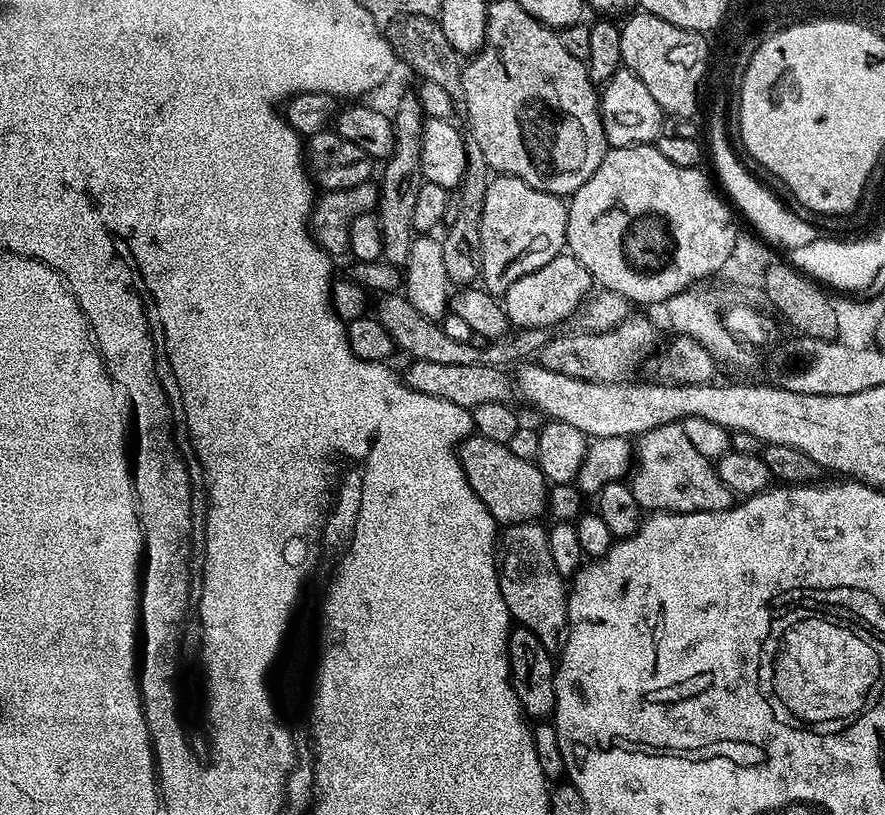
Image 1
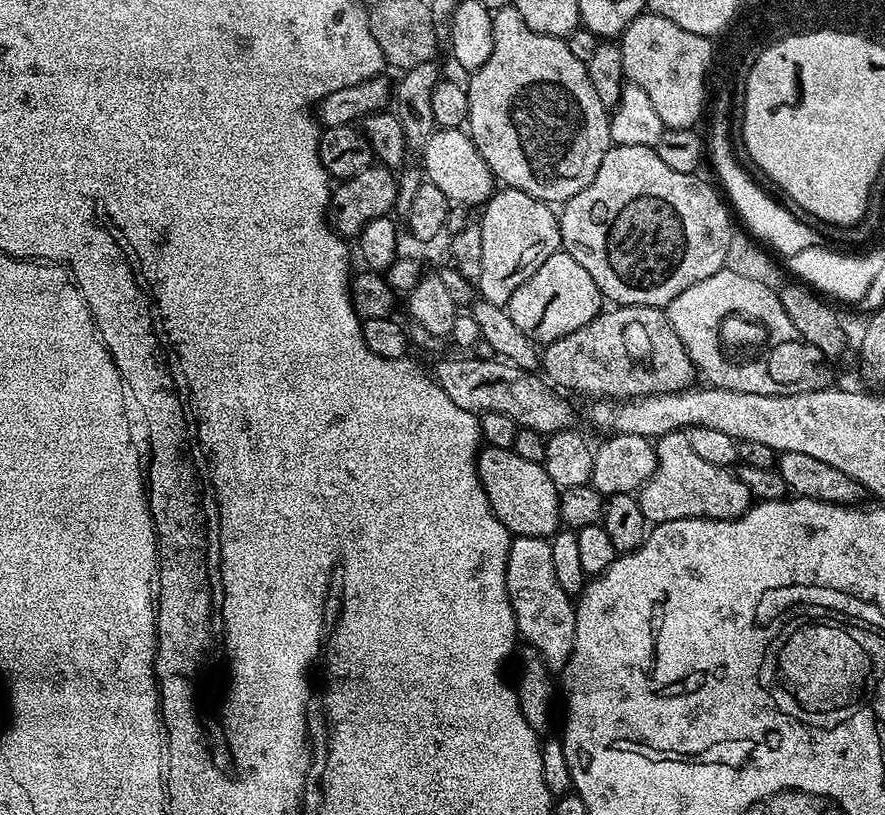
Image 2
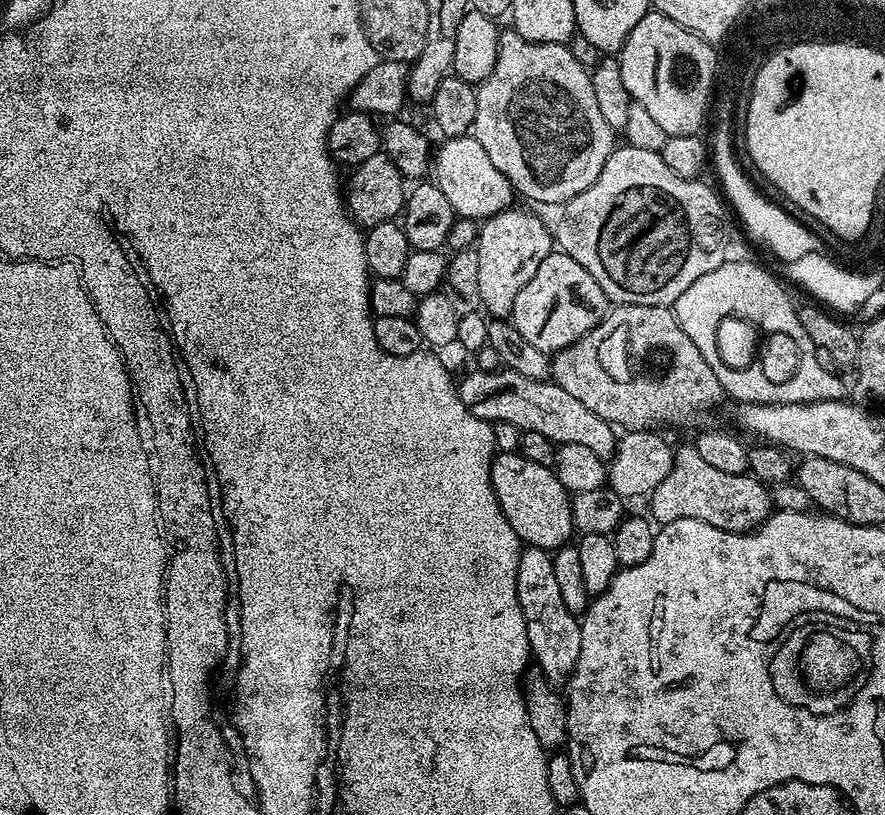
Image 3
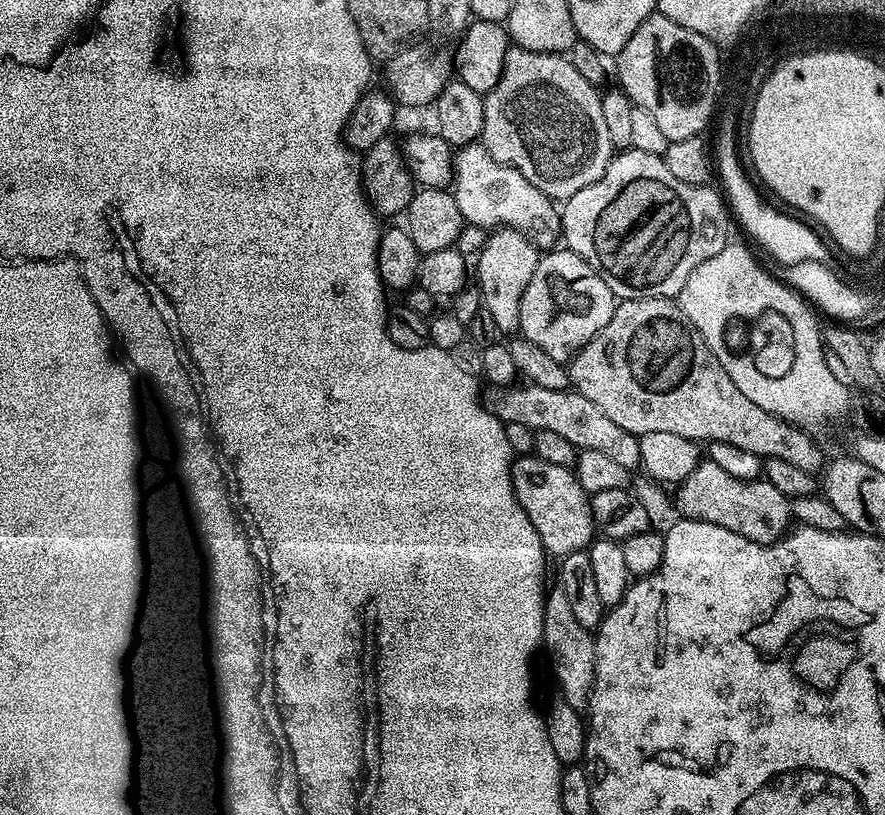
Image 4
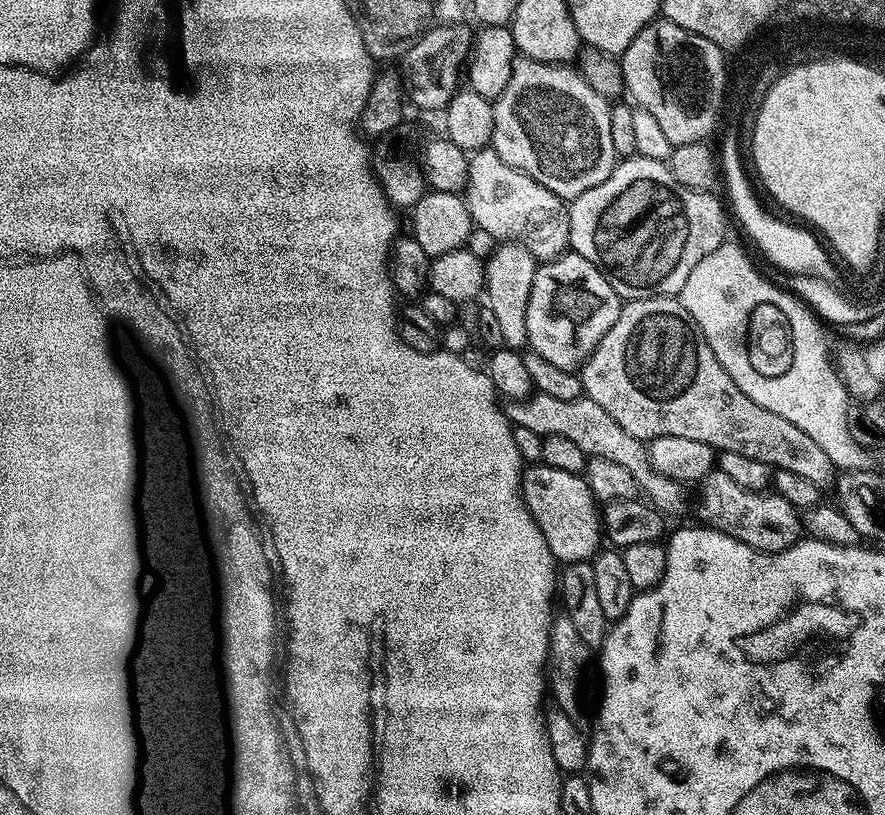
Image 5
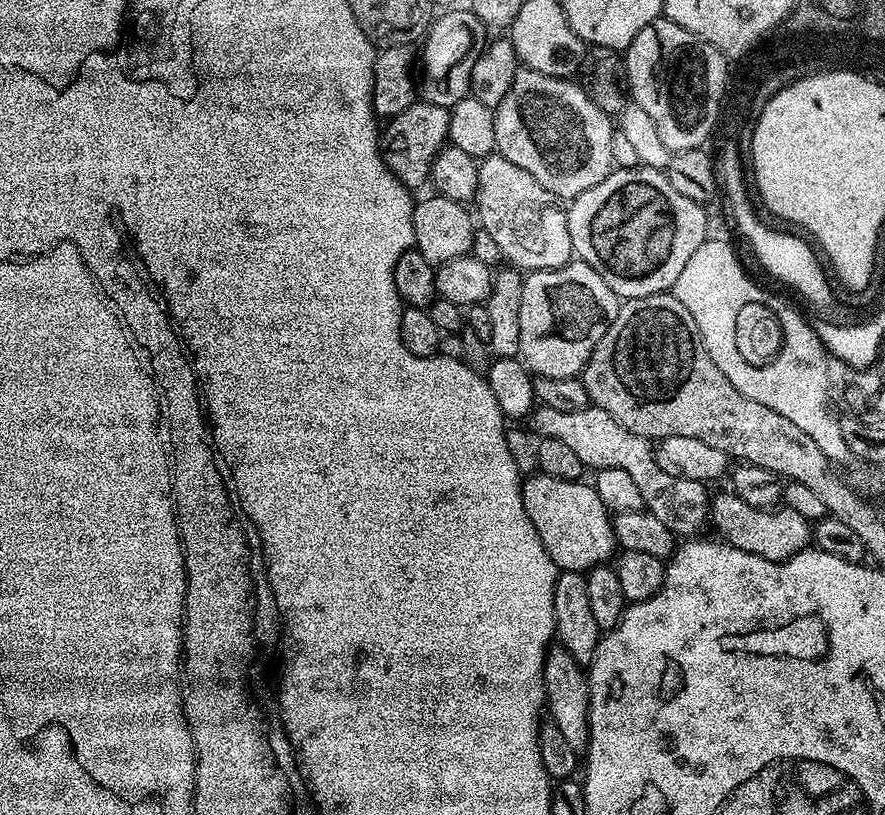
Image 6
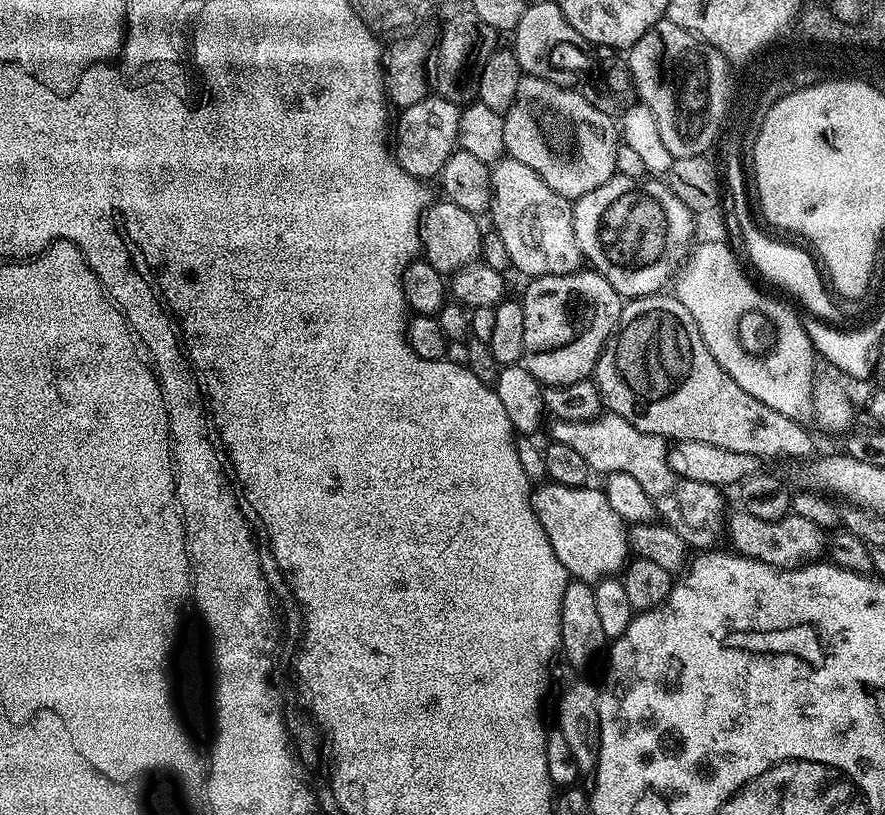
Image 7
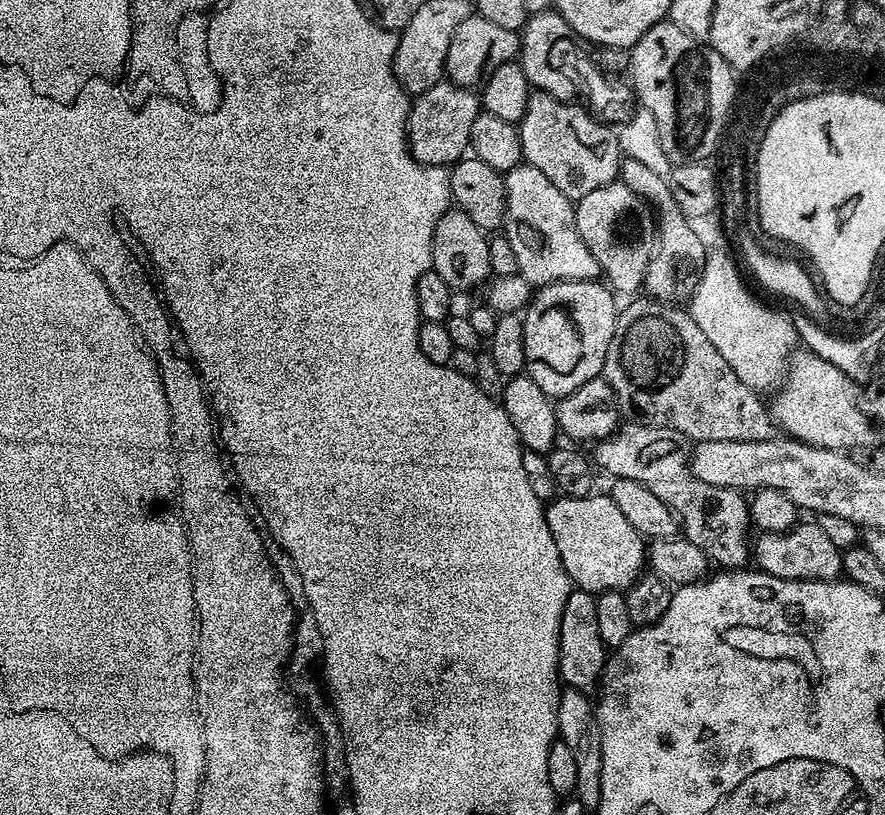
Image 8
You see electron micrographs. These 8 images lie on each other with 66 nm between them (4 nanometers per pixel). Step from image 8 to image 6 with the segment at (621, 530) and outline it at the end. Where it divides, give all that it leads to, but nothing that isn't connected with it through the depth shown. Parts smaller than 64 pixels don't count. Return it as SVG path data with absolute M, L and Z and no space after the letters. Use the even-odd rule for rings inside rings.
M532 474L522 484L526 514L534 522L534 530L538 530L538 538L542 538L542 546L546 546L557 569L566 572L587 573L593 568L599 568L613 559L618 548L608 505L598 498L591 483L584 483Z

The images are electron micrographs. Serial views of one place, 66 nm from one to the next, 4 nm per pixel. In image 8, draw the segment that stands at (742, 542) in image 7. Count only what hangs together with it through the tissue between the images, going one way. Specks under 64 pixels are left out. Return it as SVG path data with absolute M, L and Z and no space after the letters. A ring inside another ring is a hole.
M797 522L788 532L760 532L751 545L755 567L774 578L787 580L835 580L844 571L841 549L826 538L822 526L814 522Z

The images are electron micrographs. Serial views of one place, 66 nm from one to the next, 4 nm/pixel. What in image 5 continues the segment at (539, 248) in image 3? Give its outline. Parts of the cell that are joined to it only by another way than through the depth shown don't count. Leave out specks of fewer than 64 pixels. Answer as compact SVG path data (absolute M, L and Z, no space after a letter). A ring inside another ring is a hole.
M501 243L484 265L484 291L488 296L488 312L496 323L496 332L500 335L499 343L503 347L520 350L527 345L526 306L530 300L530 286L538 262L520 244Z

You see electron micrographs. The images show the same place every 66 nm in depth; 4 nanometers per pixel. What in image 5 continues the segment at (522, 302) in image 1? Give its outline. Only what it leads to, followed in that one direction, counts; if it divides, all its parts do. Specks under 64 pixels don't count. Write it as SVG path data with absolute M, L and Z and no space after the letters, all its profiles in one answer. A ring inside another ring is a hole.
M571 250L565 251L557 260L541 263L534 274L534 282L530 286L530 300L526 306L526 334L528 335L527 347L537 352L550 366L576 370L598 346L598 342L618 322L621 299L610 286L608 279L598 271L586 258Z

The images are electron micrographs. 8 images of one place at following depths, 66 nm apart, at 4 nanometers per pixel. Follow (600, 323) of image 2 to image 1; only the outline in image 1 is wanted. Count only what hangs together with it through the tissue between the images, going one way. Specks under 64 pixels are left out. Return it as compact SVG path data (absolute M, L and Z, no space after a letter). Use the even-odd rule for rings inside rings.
M629 315L616 328L605 332L575 331L566 336L553 335L539 351L538 363L546 370L561 372L570 378L590 382L628 382L635 377L632 375L639 370L640 363L657 351L656 328L644 316Z

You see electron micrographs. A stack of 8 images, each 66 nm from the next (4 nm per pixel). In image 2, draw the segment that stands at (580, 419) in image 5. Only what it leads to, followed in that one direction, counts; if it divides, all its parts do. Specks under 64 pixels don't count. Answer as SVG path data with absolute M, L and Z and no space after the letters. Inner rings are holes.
M440 360L434 367L434 375L436 384L446 390L450 402L454 402L454 406L462 406L462 410L467 412L504 414L521 428L533 428L545 434L577 427L576 412L571 402L559 396L564 394L541 379L535 371L519 368L507 360Z

